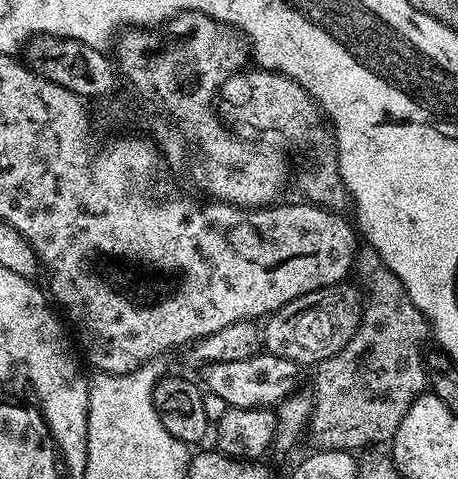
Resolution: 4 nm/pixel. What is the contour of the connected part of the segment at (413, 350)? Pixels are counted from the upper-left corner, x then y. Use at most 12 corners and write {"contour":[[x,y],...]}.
{"contour":[[363,245],[358,330],[314,371],[315,447],[393,443],[430,323]]}

